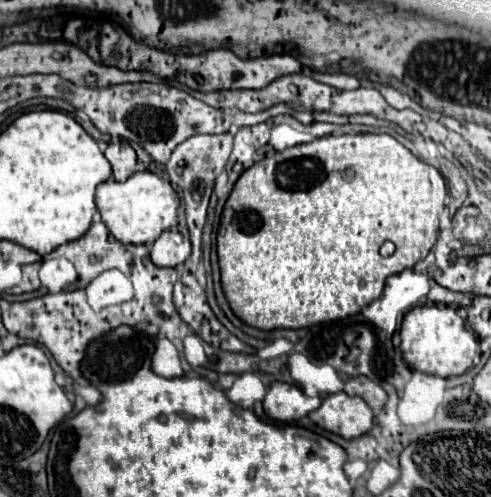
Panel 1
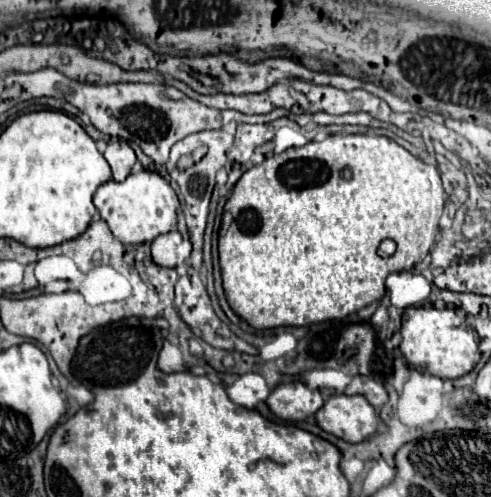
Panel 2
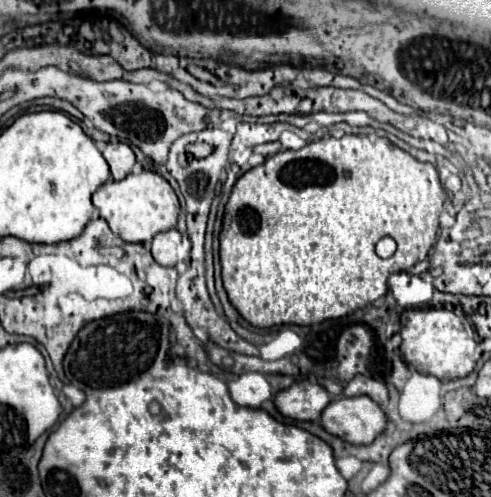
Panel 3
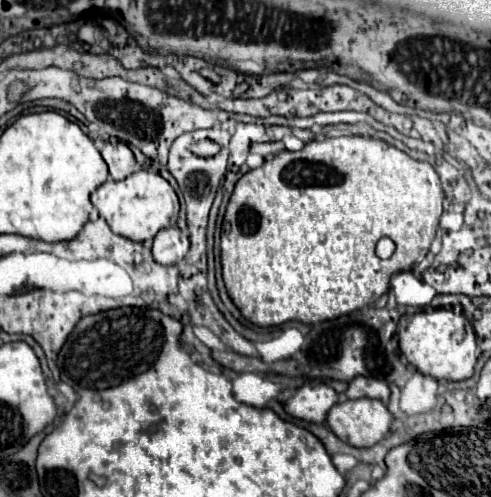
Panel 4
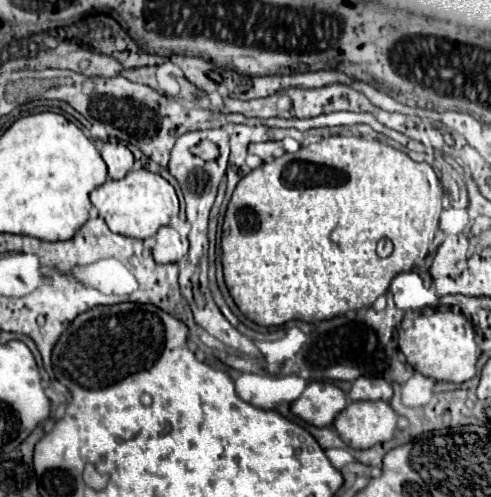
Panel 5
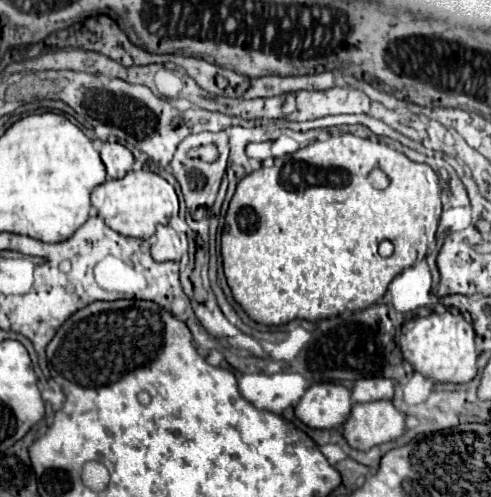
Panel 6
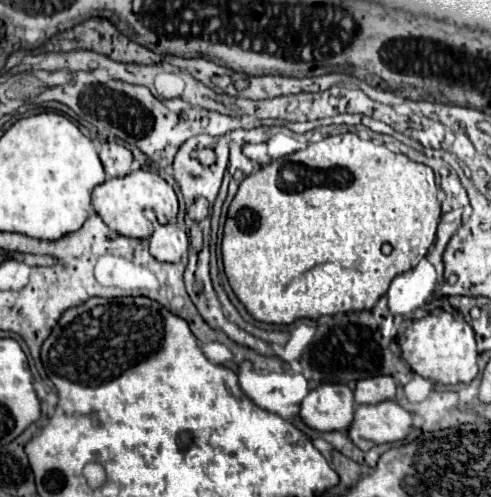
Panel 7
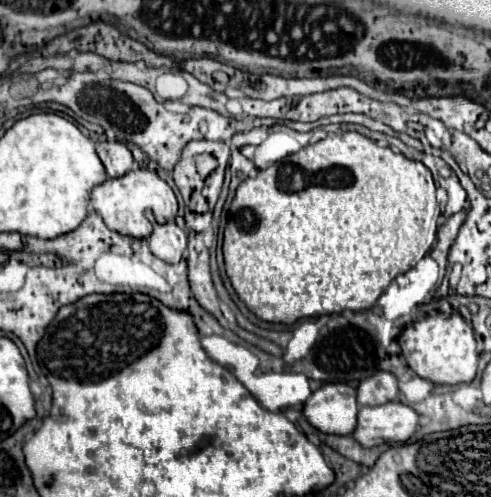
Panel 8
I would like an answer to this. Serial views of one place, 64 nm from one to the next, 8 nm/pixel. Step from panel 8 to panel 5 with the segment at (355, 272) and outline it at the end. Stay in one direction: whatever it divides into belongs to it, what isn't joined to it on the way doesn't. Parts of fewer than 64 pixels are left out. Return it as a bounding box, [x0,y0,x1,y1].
[220,136,444,326]

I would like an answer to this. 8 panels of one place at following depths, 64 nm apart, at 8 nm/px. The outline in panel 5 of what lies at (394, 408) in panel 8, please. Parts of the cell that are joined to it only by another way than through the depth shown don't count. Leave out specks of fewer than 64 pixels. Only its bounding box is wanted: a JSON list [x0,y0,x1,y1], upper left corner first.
[334,400,398,448]

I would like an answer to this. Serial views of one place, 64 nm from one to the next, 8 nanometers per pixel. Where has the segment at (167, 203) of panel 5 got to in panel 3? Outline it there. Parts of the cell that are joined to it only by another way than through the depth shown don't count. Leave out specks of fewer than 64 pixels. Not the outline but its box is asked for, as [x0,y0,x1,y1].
[92,170,178,242]

